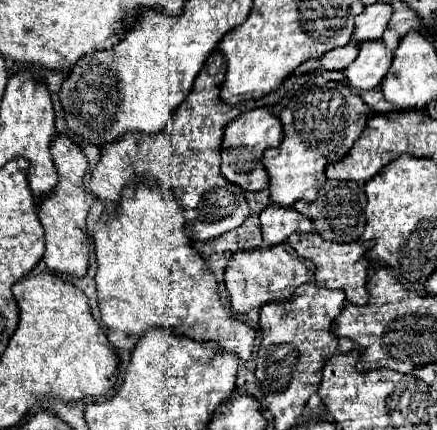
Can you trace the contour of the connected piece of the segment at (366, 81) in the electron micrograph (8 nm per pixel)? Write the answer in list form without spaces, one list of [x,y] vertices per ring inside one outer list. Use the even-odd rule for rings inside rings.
[[[367,41],[361,45],[357,59],[345,69],[345,77],[353,89],[375,89],[387,75],[393,53],[383,41]]]

